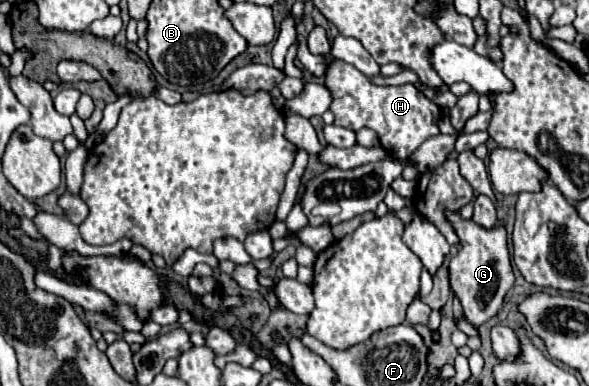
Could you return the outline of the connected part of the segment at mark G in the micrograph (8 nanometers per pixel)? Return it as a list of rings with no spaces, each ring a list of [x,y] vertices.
[[[447,212],[447,218],[453,224],[463,244],[459,254],[449,262],[451,288],[455,296],[461,300],[465,320],[477,328],[499,312],[507,290],[515,282],[509,252],[507,252],[507,234],[501,224],[495,226],[493,230],[485,230],[485,228],[479,228],[473,220],[461,220],[459,212]]]

